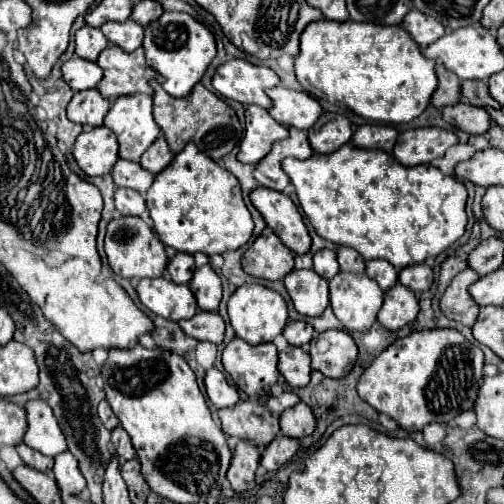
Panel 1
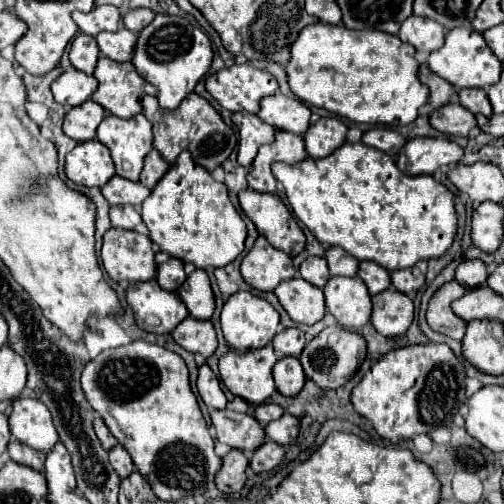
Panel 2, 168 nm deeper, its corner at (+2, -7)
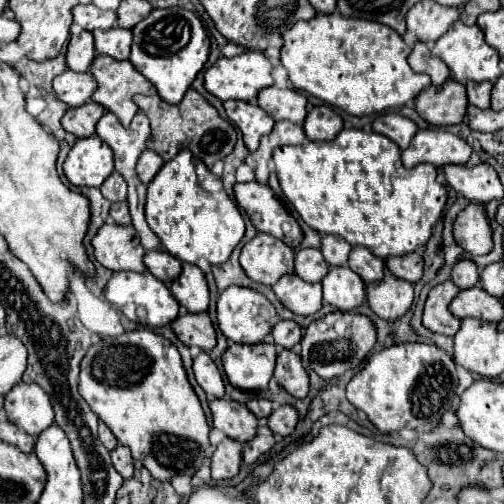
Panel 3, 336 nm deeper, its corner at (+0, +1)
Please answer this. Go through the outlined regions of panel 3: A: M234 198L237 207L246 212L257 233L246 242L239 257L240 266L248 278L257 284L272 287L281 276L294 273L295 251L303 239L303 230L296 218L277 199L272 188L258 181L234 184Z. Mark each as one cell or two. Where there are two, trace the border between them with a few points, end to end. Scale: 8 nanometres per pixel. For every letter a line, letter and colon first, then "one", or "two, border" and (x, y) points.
A: two, border (257, 233), (269, 233), (293, 249)

